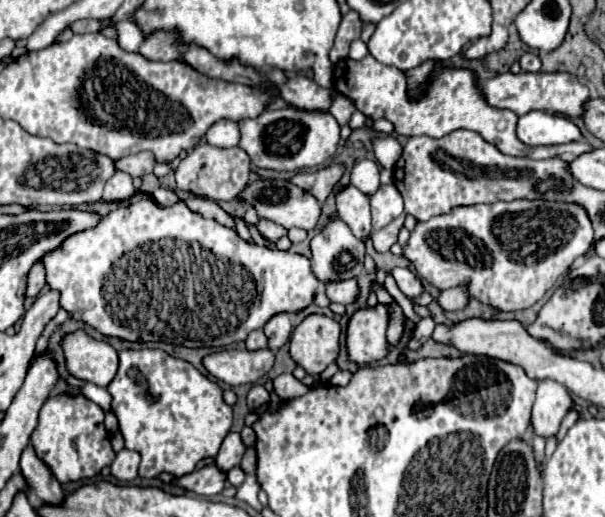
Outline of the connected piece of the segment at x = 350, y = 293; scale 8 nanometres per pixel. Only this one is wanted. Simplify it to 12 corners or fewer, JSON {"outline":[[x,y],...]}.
{"outline":[[357,279],[327,283],[333,303],[351,305],[359,297]]}

